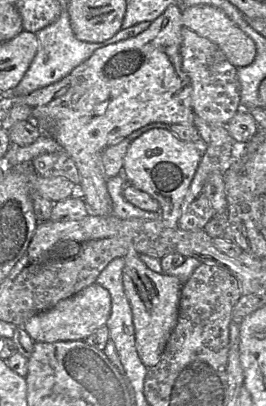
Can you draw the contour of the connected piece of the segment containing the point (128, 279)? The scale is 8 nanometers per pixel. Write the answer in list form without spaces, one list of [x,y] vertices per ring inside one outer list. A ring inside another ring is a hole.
[[[129,250],[124,258],[122,283],[129,301],[137,354],[146,368],[158,363],[169,336],[177,322],[181,289],[184,284],[179,278],[157,274],[148,269],[135,250]]]

